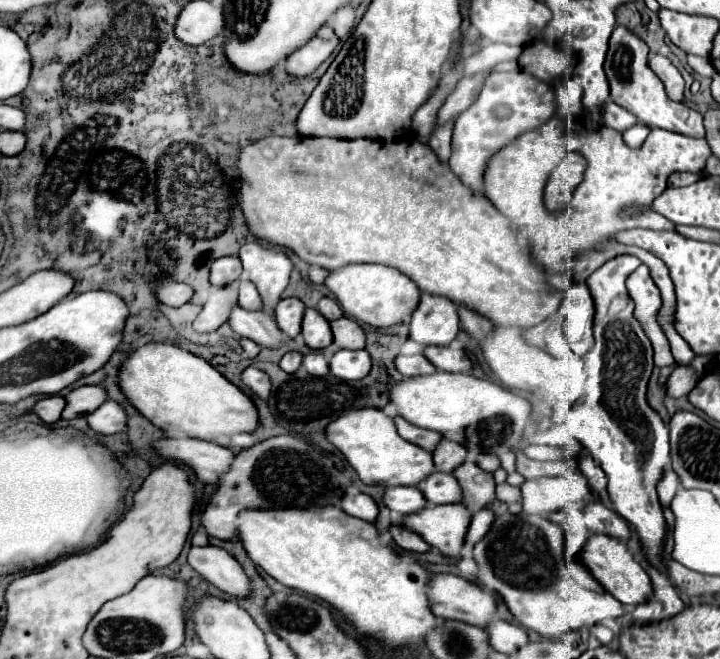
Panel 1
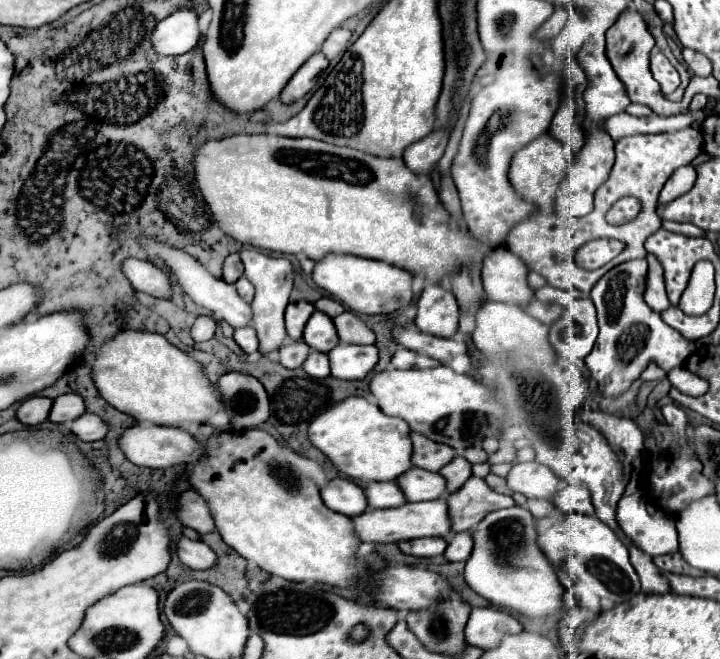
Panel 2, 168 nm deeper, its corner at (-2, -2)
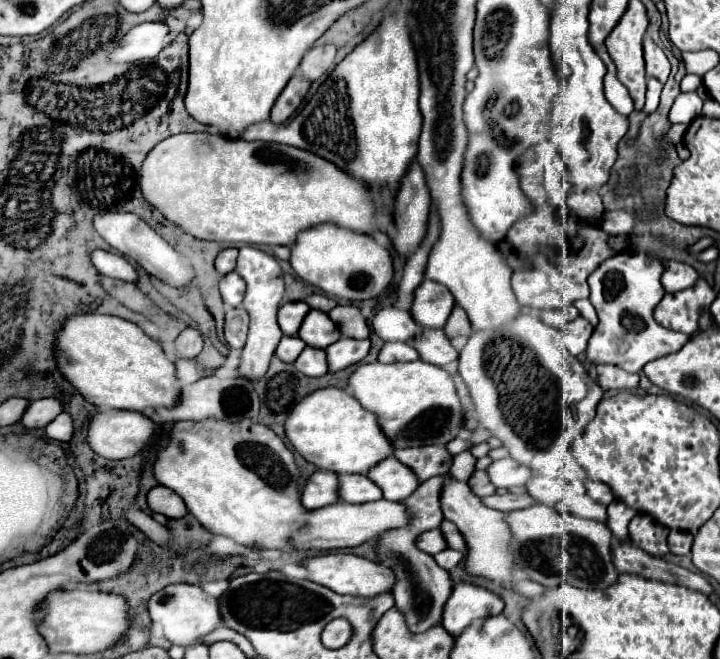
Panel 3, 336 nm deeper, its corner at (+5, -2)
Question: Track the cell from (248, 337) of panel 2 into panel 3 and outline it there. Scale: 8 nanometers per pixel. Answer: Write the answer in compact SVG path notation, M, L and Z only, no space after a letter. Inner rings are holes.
M229 309L225 313L225 341L233 349L243 349L249 329L249 315L245 309Z

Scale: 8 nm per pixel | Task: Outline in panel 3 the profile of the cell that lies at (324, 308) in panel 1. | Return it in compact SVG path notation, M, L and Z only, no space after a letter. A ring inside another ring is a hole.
M313 293L313 295L305 297L305 303L307 303L311 309L319 309L319 311L325 311L325 313L329 313L329 311L337 305L335 299L325 297L325 295L319 295L319 293Z

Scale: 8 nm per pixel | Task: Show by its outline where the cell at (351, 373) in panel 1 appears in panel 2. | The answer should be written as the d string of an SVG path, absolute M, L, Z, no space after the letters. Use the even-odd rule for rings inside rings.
M338 345L330 353L330 369L336 379L364 379L378 363L376 345Z

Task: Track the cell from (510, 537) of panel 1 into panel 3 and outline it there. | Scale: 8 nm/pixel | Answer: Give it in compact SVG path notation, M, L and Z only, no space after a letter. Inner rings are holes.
M447 477L447 481L443 483L439 503L445 519L453 521L467 541L467 561L465 561L467 571L471 575L483 575L487 579L493 579L503 587L511 589L515 567L511 561L511 551L507 549L511 533L505 523L505 513L485 507L481 499L471 491L467 481L457 481L455 477Z

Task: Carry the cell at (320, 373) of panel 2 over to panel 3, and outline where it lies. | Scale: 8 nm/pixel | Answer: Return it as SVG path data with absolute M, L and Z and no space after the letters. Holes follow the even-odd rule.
M305 347L301 351L301 355L295 361L295 367L307 375L307 377L321 377L325 375L327 369L327 355L325 349L317 349L317 347Z

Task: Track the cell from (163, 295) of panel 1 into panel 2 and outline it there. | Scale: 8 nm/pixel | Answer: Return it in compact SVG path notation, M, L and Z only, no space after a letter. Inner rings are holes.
M126 259L122 269L136 291L142 291L142 293L148 293L148 295L160 297L160 299L172 297L170 277L154 263L140 261L140 259Z

